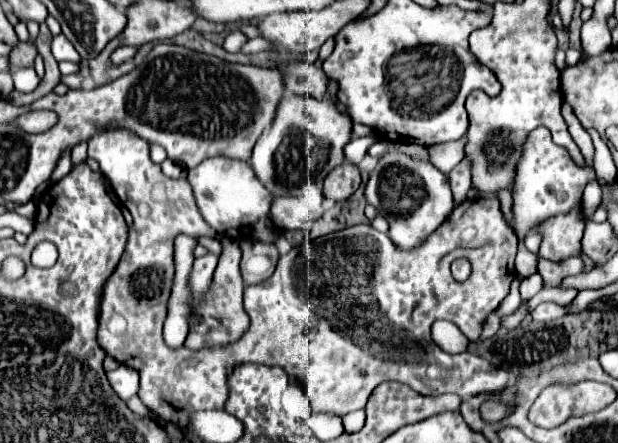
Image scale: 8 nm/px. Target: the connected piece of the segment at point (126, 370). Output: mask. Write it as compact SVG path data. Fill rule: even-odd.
M120 365L118 369L106 373L108 381L114 391L118 391L120 397L132 397L138 393L140 383L138 383L138 373L126 365Z

